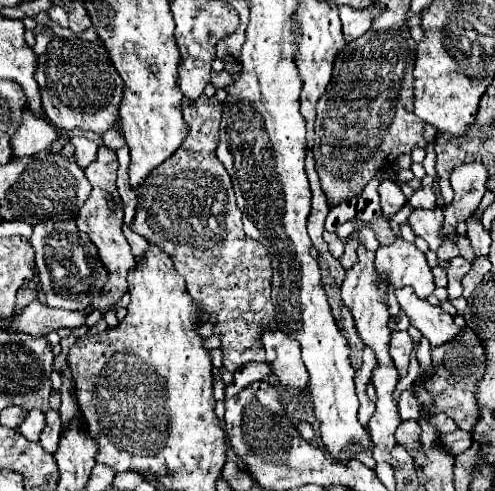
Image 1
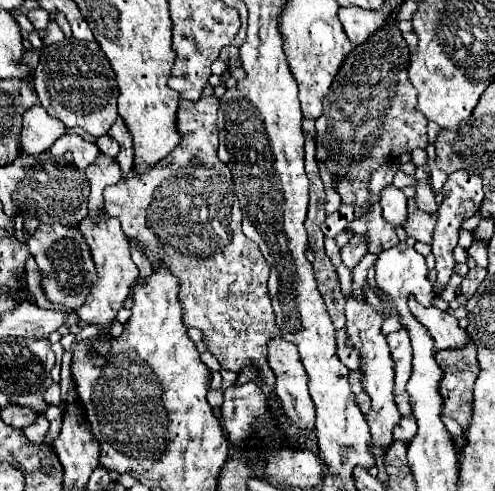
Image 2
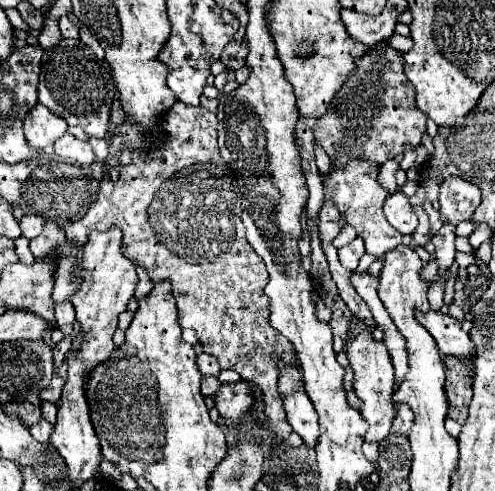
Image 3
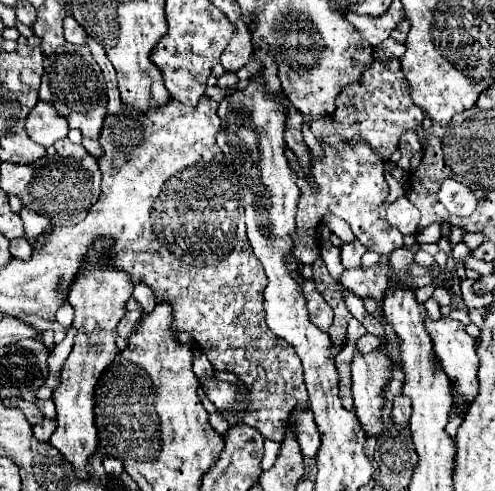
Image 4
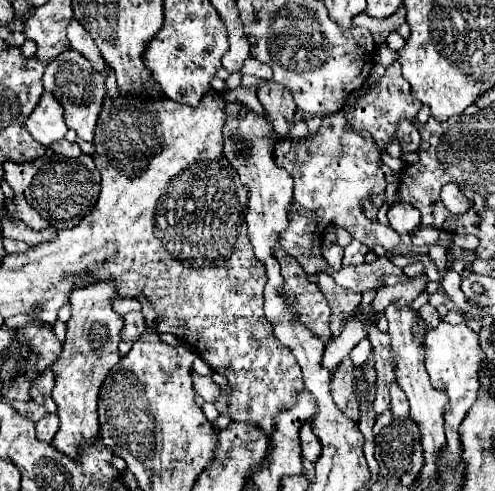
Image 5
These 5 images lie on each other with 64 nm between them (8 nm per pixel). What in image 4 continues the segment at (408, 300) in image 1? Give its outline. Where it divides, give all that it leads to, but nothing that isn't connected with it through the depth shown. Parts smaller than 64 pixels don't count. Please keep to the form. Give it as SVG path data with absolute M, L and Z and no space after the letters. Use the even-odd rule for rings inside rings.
M440 316L438 320L424 320L424 328L428 330L432 344L434 344L434 354L440 360L440 366L444 368L444 372L448 374L448 378L452 378L458 386L458 392L462 394L464 400L472 402L476 392L478 392L478 380L476 380L476 372L478 372L478 356L476 356L476 340L464 332L464 324L448 318L448 316Z

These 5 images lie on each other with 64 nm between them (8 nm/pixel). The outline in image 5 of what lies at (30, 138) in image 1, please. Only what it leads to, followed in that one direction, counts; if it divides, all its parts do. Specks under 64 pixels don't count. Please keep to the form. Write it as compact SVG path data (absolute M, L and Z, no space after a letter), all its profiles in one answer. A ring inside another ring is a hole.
M44 92L38 106L26 120L26 128L42 146L52 146L56 140L62 140L68 132L68 126L64 122L64 110L56 102L56 98L50 92Z

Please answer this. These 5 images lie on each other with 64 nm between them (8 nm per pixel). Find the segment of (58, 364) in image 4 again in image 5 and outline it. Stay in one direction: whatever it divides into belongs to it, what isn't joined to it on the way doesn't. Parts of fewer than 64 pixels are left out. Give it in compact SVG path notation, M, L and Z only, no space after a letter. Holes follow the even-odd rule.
M50 368L42 373L40 380L34 382L34 386L30 388L30 396L32 398L46 398L46 396L50 396L52 384L54 384L54 374L52 374L52 368Z

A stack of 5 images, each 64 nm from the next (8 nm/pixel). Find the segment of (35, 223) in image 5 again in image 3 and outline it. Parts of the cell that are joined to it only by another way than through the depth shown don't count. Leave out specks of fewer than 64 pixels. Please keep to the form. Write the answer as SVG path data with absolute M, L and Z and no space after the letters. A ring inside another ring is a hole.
M24 216L19 223L22 235L28 240L32 240L42 232L42 224L44 224L44 218L40 216Z

